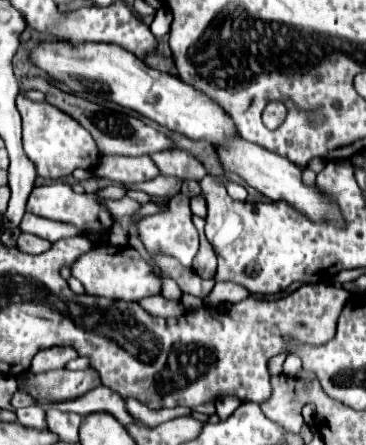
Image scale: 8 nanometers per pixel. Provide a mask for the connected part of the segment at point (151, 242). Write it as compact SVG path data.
M176 194L174 198L170 198L168 212L160 212L160 214L152 214L148 218L142 218L138 222L138 228L140 228L140 238L146 246L146 250L150 254L156 254L156 252L170 254L170 256L178 258L184 266L192 266L192 260L198 252L198 232L190 220L190 216L192 216L192 212L188 206L188 196Z

